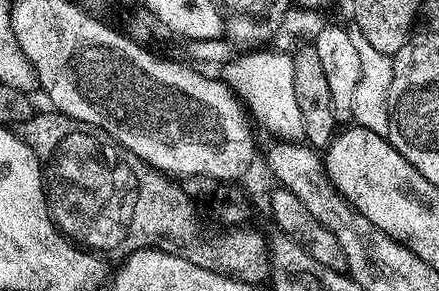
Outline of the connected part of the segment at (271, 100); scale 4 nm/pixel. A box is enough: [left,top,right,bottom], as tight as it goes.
[222,47,302,138]

